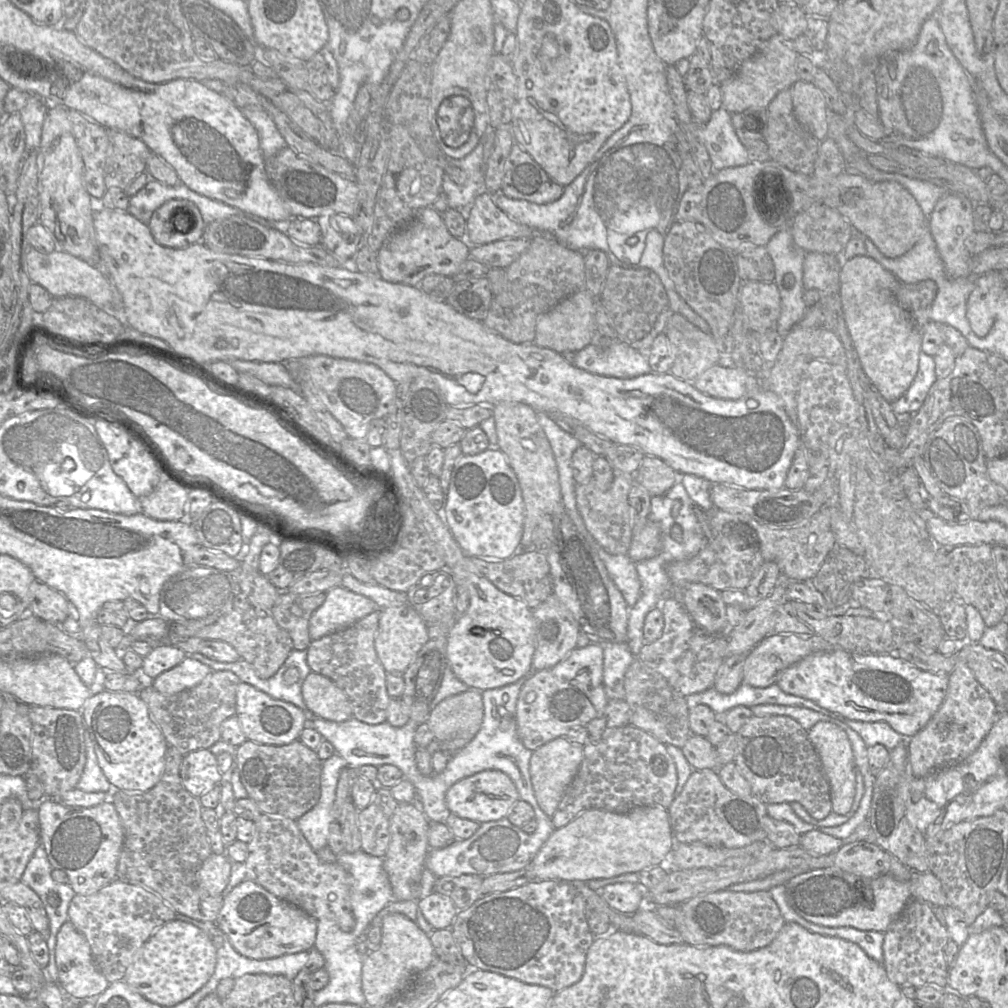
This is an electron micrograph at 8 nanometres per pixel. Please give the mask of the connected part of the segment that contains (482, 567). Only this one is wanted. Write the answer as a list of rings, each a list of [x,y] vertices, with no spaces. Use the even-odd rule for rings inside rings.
[[[533,548],[521,549],[500,562],[487,562],[479,557],[466,555],[466,569],[484,576],[498,589],[522,600],[529,608],[538,607],[553,593],[547,557]]]

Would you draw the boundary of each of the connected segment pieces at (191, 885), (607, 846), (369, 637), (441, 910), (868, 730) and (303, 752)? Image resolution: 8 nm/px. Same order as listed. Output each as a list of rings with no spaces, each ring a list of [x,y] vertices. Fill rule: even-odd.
[[[168,746],[165,767],[158,783],[146,792],[113,790],[113,802],[124,829],[117,878],[158,894],[178,914],[216,922],[224,897],[210,896],[198,884],[198,871],[212,853],[199,798],[190,794],[181,779],[184,755]]]
[[[639,806],[621,813],[590,809],[579,814],[564,827],[555,829],[524,870],[529,870],[529,877],[532,880],[588,882],[626,873],[639,873],[659,866],[662,861],[667,860],[672,847],[672,827],[667,809],[663,807]]]
[[[381,610],[373,611],[350,626],[313,640],[307,652],[307,664],[312,672],[331,679],[347,695],[353,717],[368,723],[386,722],[390,696],[386,689],[386,670],[375,650],[375,635]]]
[[[435,892],[419,899],[418,908],[434,930],[450,929],[458,912],[449,897]]]
[[[843,717],[842,721],[859,734],[867,747],[881,744],[891,750],[902,741],[907,742],[907,738],[904,738],[883,721],[863,722]]]
[[[299,739],[286,745],[259,744],[246,740],[237,747],[236,762],[248,797],[262,814],[297,821],[320,799],[323,761],[316,750],[310,749]]]

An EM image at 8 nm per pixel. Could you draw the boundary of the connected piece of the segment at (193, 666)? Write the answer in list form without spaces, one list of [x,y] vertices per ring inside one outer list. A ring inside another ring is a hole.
[[[190,657],[152,680],[151,685],[164,695],[173,695],[198,685],[213,670]]]

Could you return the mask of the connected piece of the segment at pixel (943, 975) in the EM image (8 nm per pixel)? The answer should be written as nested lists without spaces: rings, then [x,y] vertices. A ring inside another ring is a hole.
[[[911,899],[884,933],[883,967],[899,986],[933,985],[944,990],[948,986],[950,967],[945,958],[945,946],[950,938],[932,907],[924,901]]]

